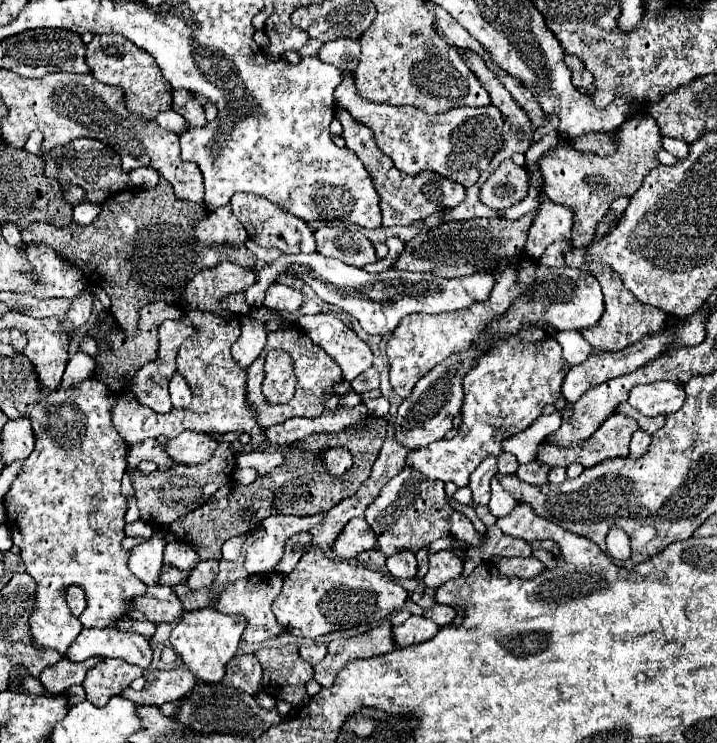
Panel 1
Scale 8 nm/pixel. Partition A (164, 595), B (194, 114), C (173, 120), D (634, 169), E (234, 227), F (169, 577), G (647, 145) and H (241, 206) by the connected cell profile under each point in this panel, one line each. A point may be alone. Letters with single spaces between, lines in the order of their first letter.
A
B
C
D G
E
F
H

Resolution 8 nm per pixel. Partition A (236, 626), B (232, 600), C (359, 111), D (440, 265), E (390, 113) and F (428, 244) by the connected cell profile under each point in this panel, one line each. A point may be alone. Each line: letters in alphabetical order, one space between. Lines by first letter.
A
B
C E
D F

